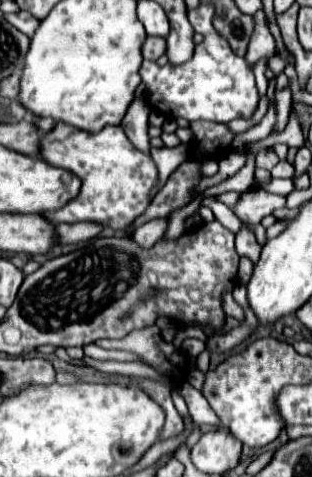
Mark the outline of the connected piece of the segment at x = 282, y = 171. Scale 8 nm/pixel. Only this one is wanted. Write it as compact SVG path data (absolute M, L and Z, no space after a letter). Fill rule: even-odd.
M278 162L274 168L272 168L272 172L270 172L272 176L276 176L276 178L292 178L292 174L294 174L294 166L290 164L290 162Z

